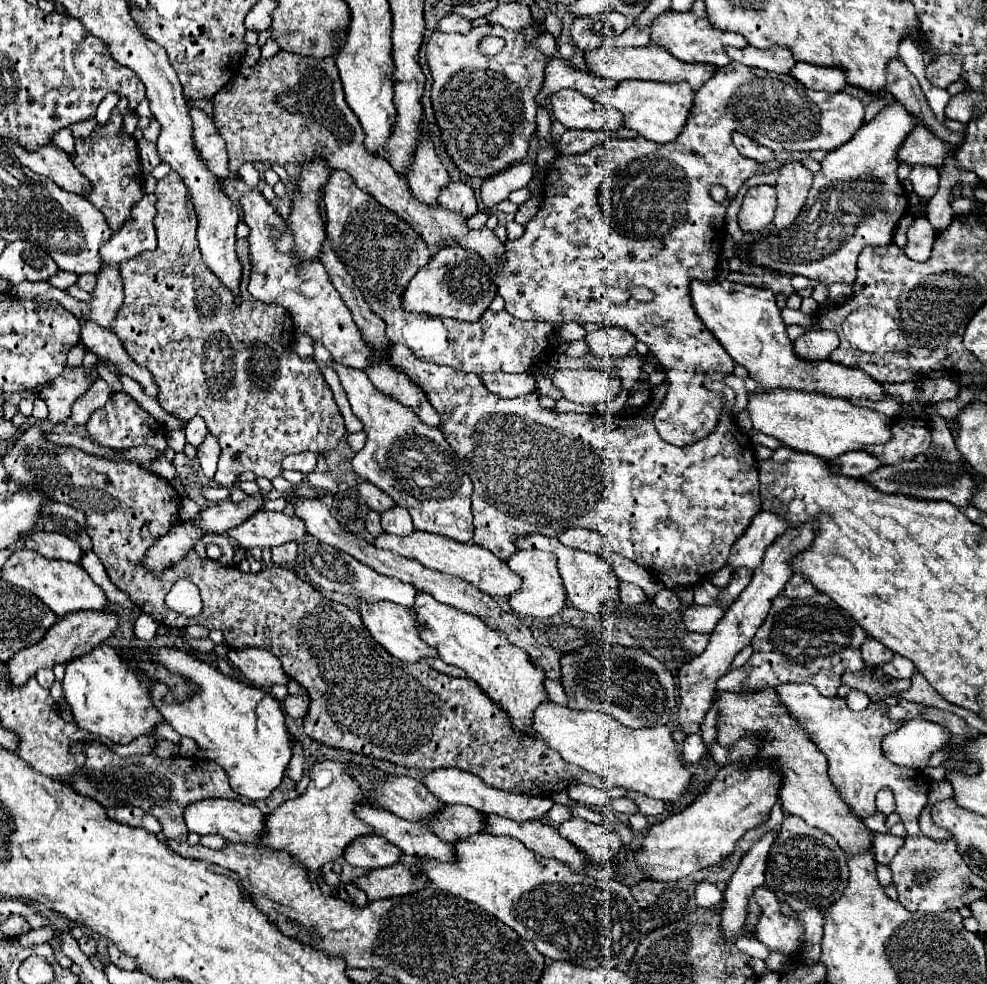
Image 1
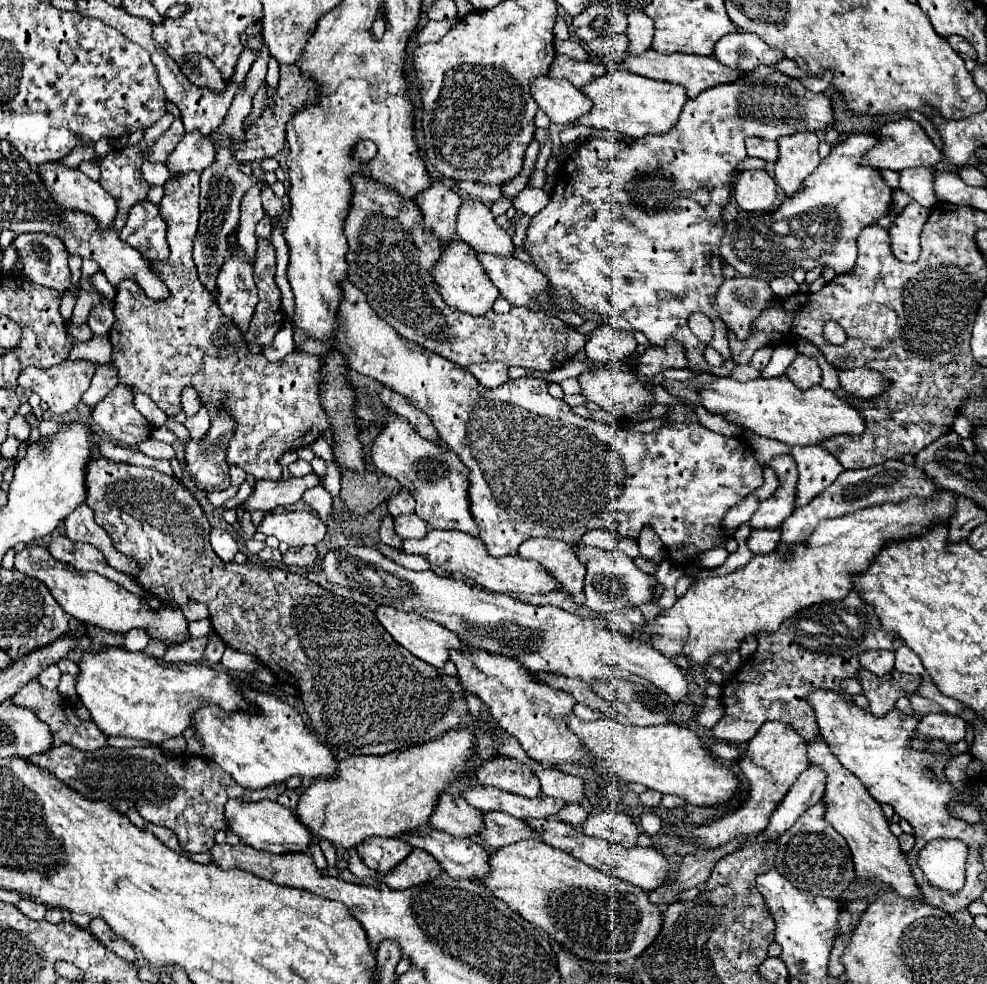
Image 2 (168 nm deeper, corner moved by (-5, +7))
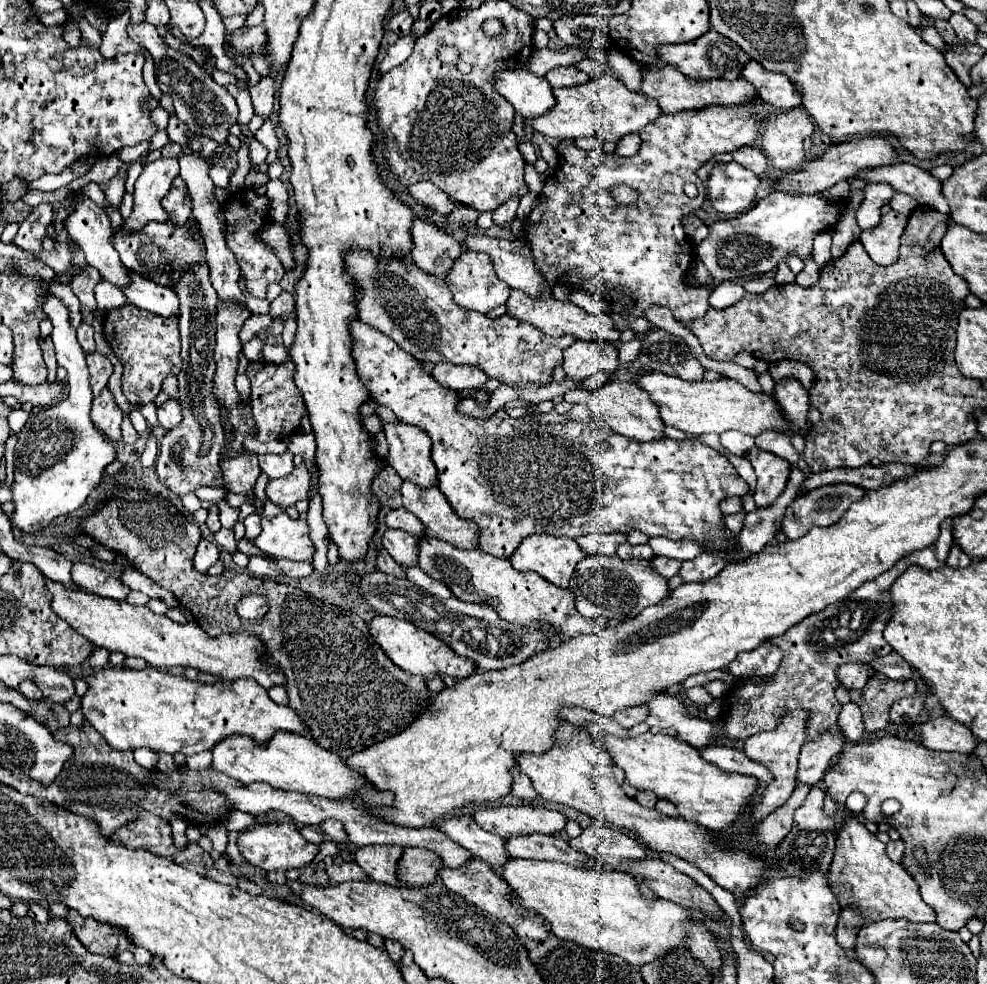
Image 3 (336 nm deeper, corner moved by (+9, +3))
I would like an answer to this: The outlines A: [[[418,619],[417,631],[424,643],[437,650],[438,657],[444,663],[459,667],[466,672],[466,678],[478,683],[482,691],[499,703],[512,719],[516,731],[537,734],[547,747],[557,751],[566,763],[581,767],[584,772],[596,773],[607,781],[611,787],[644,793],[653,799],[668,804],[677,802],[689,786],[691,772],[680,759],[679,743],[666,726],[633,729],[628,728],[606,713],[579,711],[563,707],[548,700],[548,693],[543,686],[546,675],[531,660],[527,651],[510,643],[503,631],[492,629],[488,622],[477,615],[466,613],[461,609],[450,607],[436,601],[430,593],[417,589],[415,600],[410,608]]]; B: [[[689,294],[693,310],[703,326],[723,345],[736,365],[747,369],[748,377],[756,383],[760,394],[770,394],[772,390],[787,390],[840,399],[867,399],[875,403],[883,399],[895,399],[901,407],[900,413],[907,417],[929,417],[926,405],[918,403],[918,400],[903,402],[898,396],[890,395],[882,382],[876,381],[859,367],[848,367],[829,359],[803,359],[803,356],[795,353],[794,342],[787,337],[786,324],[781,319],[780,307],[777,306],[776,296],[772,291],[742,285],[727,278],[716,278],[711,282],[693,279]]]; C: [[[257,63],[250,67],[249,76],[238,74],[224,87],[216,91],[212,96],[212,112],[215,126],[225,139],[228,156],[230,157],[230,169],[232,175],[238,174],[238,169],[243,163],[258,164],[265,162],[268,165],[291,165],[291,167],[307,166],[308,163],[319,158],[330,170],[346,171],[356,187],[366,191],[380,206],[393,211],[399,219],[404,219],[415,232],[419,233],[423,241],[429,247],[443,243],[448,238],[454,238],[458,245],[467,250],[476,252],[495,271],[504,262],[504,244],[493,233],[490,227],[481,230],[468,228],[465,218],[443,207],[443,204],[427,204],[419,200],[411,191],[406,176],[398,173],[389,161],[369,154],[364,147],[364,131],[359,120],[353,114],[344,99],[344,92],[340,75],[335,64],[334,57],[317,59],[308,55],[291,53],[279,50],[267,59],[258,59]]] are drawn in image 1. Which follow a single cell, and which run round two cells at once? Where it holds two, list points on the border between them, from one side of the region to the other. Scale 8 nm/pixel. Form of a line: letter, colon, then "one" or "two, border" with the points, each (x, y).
A: two, border (548, 700), (544, 700), (532, 713), (529, 723), (531, 731)
B: one
C: one

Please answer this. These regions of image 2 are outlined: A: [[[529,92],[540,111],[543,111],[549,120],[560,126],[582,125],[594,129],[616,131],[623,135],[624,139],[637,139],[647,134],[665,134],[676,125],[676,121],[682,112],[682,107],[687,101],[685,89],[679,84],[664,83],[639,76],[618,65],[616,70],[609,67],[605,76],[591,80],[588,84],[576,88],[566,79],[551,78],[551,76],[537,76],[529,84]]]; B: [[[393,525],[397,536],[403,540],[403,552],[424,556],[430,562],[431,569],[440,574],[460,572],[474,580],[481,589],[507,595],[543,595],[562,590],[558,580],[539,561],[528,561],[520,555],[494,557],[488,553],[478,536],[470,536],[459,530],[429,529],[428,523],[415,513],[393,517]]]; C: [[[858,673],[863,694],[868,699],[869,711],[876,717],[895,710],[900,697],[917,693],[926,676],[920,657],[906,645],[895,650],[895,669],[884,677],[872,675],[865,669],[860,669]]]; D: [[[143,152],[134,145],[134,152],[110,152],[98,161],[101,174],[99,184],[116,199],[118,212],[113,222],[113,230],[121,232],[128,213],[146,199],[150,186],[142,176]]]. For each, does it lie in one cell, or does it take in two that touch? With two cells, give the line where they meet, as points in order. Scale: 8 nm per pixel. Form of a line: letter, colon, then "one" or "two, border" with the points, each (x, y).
A: two, border (578, 89), (590, 100), (592, 105), (587, 112), (575, 120), (575, 124)
B: two, border (429, 529), (420, 539), (413, 538), (403, 541)
C: two, border (894, 669), (903, 673), (924, 676)
D: one

